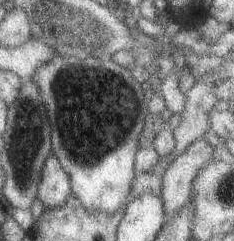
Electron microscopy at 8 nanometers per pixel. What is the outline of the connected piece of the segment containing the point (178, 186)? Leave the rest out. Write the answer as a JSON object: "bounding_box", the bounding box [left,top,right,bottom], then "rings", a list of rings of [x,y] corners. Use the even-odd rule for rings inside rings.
{"bounding_box":[158,137,213,223],"rings":[[[204,137],[195,139],[164,169],[158,193],[164,209],[163,223],[172,219],[172,215],[189,200],[194,175],[213,159],[213,148]]]}

